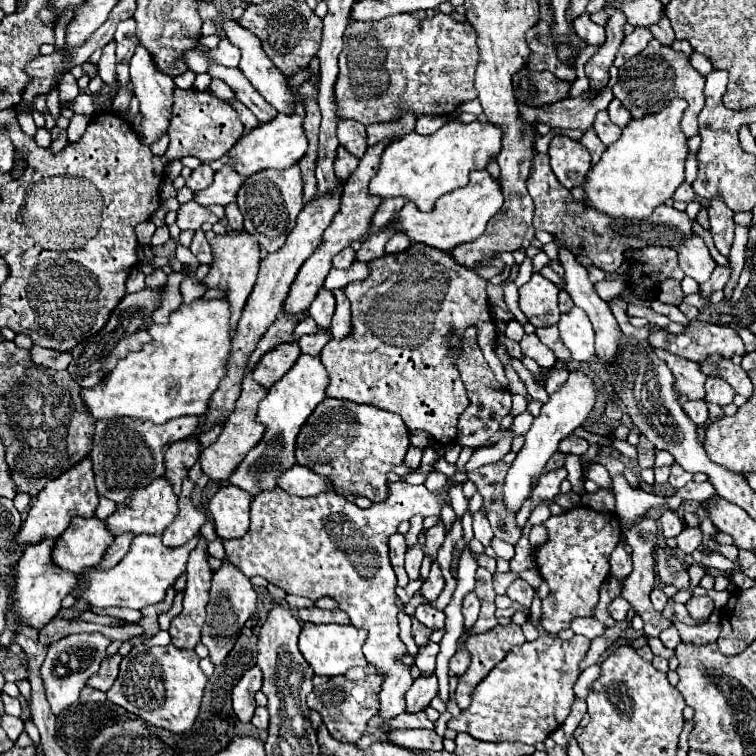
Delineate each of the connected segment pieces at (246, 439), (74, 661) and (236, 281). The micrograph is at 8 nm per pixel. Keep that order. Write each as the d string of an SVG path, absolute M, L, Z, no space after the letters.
M245 375L243 391L241 391L241 397L237 401L235 411L229 417L229 423L223 425L223 431L221 431L219 439L213 445L209 445L205 451L201 451L201 457L199 457L201 469L211 479L215 479L215 481L227 479L233 473L233 467L237 467L237 463L241 463L241 459L245 459L249 449L253 449L261 441L261 435L265 433L265 427L261 427L261 423L257 423L255 417L257 417L257 407L263 401L265 395L267 395L267 389L261 387L251 375Z
M103 633L67 635L49 645L45 663L41 665L41 677L45 683L45 693L47 693L49 705L55 715L79 699L79 693L87 685L87 679L99 669L101 661L107 657L109 645L111 645L111 639L107 639Z
M245 229L243 231L227 231L225 235L215 235L209 243L213 249L213 263L211 263L209 275L205 277L203 283L207 287L219 287L219 289L227 291L227 299L231 303L231 325L235 329L237 321L241 317L241 311L245 307L245 301L247 301L255 281L257 281L259 261L261 261L259 243Z

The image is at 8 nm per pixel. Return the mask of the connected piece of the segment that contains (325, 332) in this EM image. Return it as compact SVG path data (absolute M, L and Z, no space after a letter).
M319 327L317 329L317 333L313 333L313 335L303 335L301 339L299 339L299 347L301 347L301 353L307 353L307 355L319 355L321 353L321 349L325 347L325 343L331 339L331 335L329 335L329 329L323 329L323 327Z

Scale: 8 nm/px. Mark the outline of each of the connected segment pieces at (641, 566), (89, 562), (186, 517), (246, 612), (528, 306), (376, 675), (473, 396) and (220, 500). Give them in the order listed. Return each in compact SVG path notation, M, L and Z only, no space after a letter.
M645 517L639 525L631 527L629 531L625 531L623 537L625 537L625 541L631 545L631 549L633 549L633 555L631 555L631 557L633 557L633 573L625 579L625 585L623 585L623 593L621 593L621 595L631 603L633 611L643 619L643 623L645 623L645 629L643 629L643 631L645 631L647 635L657 637L661 631L665 631L665 629L671 625L671 621L665 619L665 617L653 607L653 603L651 603L651 599L649 599L651 589L653 589L653 585L655 585L653 549L655 549L655 545L657 545L657 525L655 525L653 519Z
M75 517L67 531L55 539L53 563L65 571L81 573L83 569L95 567L101 561L111 541L113 535L105 527L105 521L97 517Z
M185 477L183 491L179 495L179 515L163 531L163 543L167 547L179 547L179 545L187 543L193 535L199 533L199 529L207 521L203 511L199 507L195 507L195 503L193 503L193 497L191 497L193 491L195 491L195 483L189 477Z
M227 559L223 561L223 567L213 573L213 583L211 583L209 593L211 593L211 601L209 601L209 607L207 607L207 621L203 625L201 643L209 649L211 663L219 665L229 655L229 651L233 649L245 621L253 615L253 611L257 607L257 593L253 591L253 585L249 583L249 577L245 577Z
M535 273L531 281L519 287L519 309L525 313L527 321L535 327L557 325L559 319L557 295L559 289L543 275Z
M367 663L367 667L359 667L359 681L349 679L349 675L331 677L327 683L323 683L321 687L315 687L307 695L307 705L309 709L319 711L333 739L343 743L355 743L363 735L367 721L379 711L377 695L381 691L381 679L383 679L383 673L377 671L377 667L373 667L371 663Z
M469 327L463 331L461 341L459 341L459 345L455 345L455 349L459 349L457 369L461 373L461 379L467 389L467 397L469 397L469 407L461 413L459 423L457 423L457 443L461 447L471 447L471 449L487 447L489 439L501 429L501 419L511 411L511 393L507 393L507 389L503 389L499 385L493 371L485 363L483 353L477 345L475 327Z
M221 487L209 501L209 511L215 519L215 531L221 539L243 537L249 529L249 509L253 495L239 487Z

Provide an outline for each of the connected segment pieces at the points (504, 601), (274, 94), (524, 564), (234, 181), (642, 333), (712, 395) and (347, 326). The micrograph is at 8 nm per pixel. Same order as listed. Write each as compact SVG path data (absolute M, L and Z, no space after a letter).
M497 595L495 598L495 605L496 605L496 608L498 609L505 609L505 608L512 607L515 610L524 612L527 616L529 616L531 613L530 608L525 608L519 605L518 603L511 601L511 599L507 597L507 595Z
M233 19L223 21L223 29L227 39L233 41L243 53L239 69L245 73L245 77L265 97L267 103L271 103L279 113L289 115L293 103L297 103L297 97L289 95L289 87L285 87L285 75L277 71L277 67L261 51L259 39L241 25L237 25L237 21Z
M529 522L525 524L521 539L515 545L515 556L509 561L512 572L520 573L536 566L535 552L529 542L529 532L532 526Z
M223 165L223 169L215 173L213 185L195 193L195 201L199 205L205 205L205 207L213 205L213 203L219 203L219 205L225 207L225 205L229 205L229 203L235 201L241 183L245 183L245 177L237 175L231 167Z
M616 297L611 300L609 303L609 307L611 307L611 313L615 315L615 319L617 319L617 323L621 325L621 329L625 331L625 335L637 335L637 337L641 337L641 339L647 339L647 335L649 335L649 331L657 331L657 329L663 329L663 327L659 327L659 325L647 325L645 329L637 329L637 327L633 327L633 325L629 325L629 319L627 319L626 308L628 303L621 298Z
M709 377L707 383L705 383L705 389L707 389L707 395L705 395L705 401L707 401L707 403L715 403L715 405L721 405L721 407L733 403L735 391L733 387L729 387L729 383L725 383L723 379L719 379L719 377Z
M335 289L335 299L337 299L337 309L331 321L331 333L335 339L343 339L351 331L351 311L349 311L349 299L343 293L343 289Z

